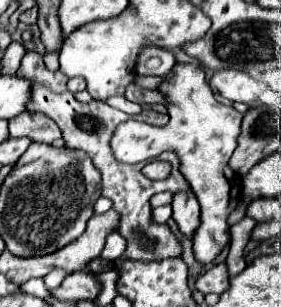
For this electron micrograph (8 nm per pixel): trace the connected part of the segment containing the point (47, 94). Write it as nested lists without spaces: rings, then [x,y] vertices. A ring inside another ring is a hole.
[[[28,51],[22,59],[22,65],[18,69],[18,75],[34,81],[34,87],[32,87],[32,99],[28,103],[28,111],[40,111],[44,115],[48,115],[50,119],[56,121],[56,125],[60,127],[62,131],[62,139],[64,139],[64,145],[68,149],[78,149],[78,151],[86,151],[90,157],[92,157],[92,163],[94,167],[100,171],[102,175],[102,181],[100,181],[100,195],[110,199],[112,201],[112,209],[118,211],[120,215],[120,227],[118,227],[118,233],[126,239],[126,251],[114,261],[118,267],[128,261],[128,259],[134,259],[134,261],[162,261],[162,259],[168,259],[168,257],[182,257],[182,245],[178,241],[178,237],[170,231],[170,227],[164,227],[164,225],[158,225],[152,221],[152,207],[150,207],[150,197],[154,193],[160,193],[160,191],[182,191],[188,187],[186,179],[182,177],[182,173],[178,171],[178,157],[174,153],[168,153],[168,163],[172,163],[172,173],[162,179],[162,181],[150,181],[148,177],[142,175],[142,167],[146,163],[138,163],[138,165],[126,165],[126,163],[118,163],[112,149],[110,149],[110,139],[114,135],[114,129],[128,121],[128,119],[136,119],[136,121],[144,121],[148,125],[166,125],[168,123],[168,115],[166,113],[158,113],[154,109],[144,109],[140,115],[126,115],[118,109],[112,109],[108,107],[106,103],[102,101],[90,101],[90,103],[78,103],[74,99],[74,95],[68,91],[66,83],[68,83],[68,77],[64,73],[52,73],[46,69],[44,61],[42,61],[42,55],[34,53],[34,51]],[[136,229],[144,229],[142,235],[144,237],[150,237],[150,239],[156,239],[156,247],[158,251],[154,249],[142,249],[140,247],[140,241],[136,237]]]

